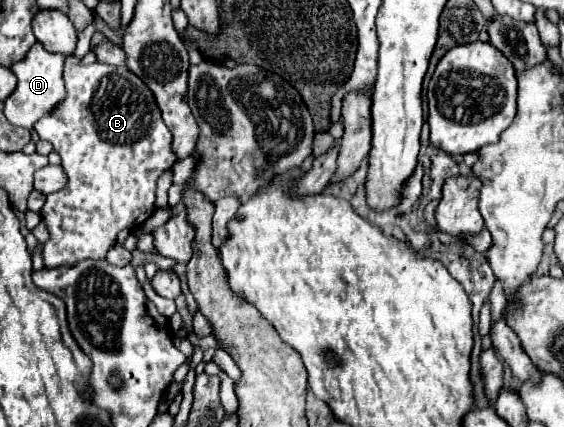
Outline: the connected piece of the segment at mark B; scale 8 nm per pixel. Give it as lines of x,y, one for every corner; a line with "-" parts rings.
68,56
64,64
64,82
68,96
54,114
38,120
34,130
42,140
48,140
62,158
68,174
68,184
46,196
40,214
48,226
50,238
42,244
44,268
76,266
82,260
104,260
116,244
116,234
126,228
142,226
154,212
156,180
174,166
170,150
170,130
166,128
160,108
142,78
126,66
108,66
102,62
82,64
80,58

